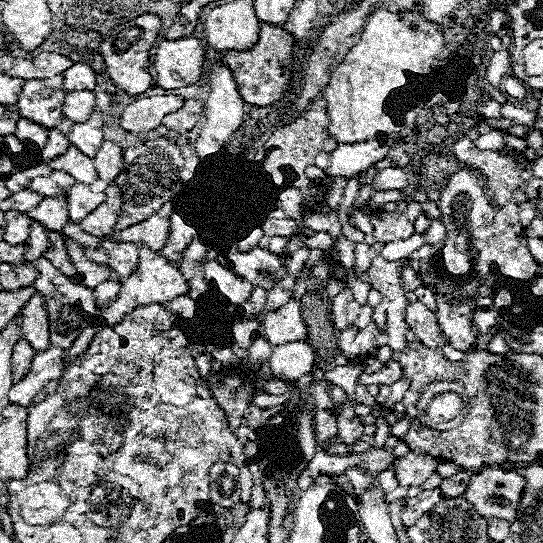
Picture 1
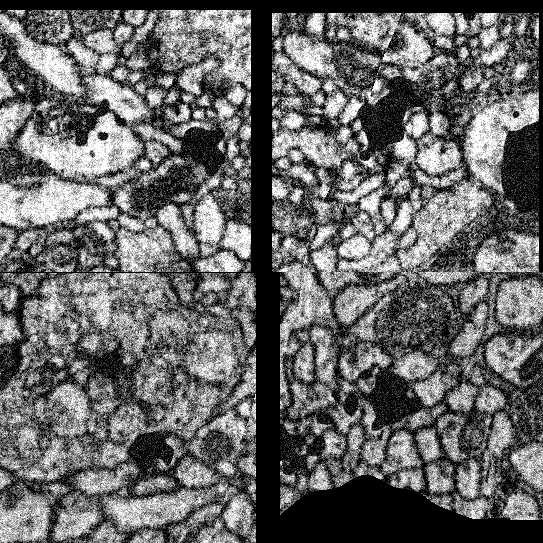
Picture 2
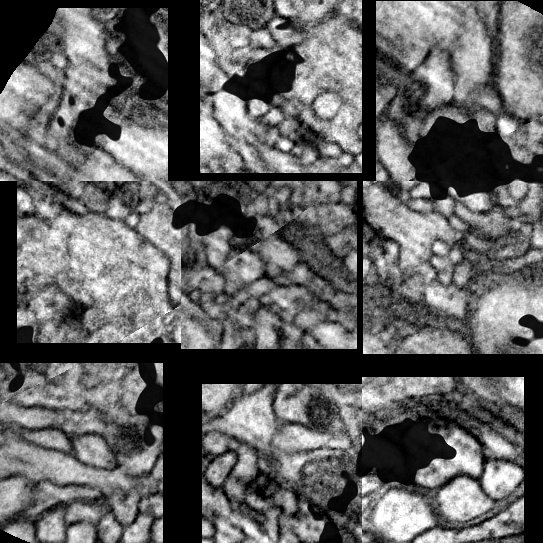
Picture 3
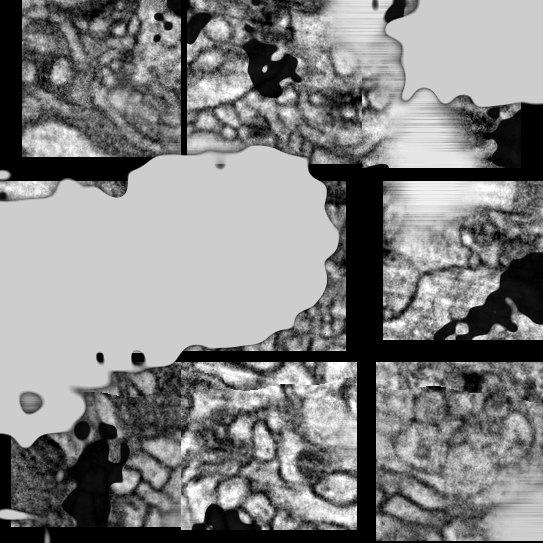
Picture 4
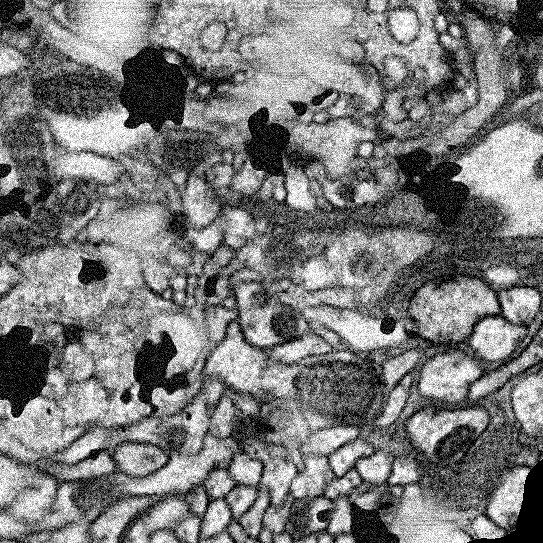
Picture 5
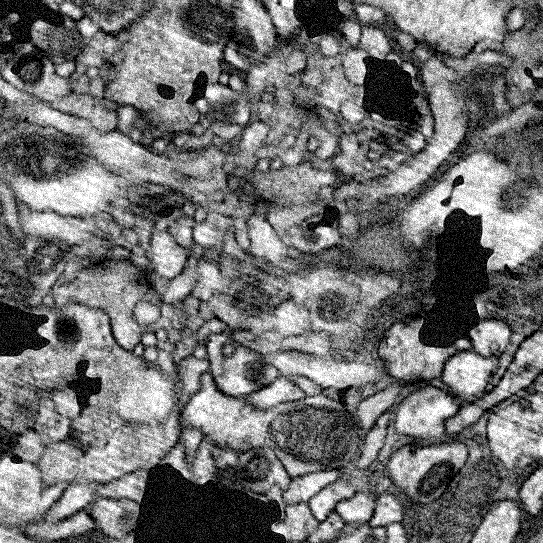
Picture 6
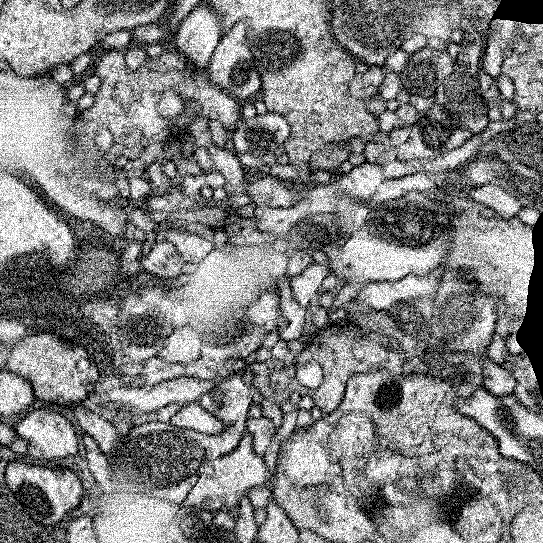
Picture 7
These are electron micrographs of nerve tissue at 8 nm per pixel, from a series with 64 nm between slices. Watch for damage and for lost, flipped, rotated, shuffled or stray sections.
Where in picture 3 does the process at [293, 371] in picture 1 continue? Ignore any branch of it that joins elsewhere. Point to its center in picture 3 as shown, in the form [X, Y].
[216, 247]

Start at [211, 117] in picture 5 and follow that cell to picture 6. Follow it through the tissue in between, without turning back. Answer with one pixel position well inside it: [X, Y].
[193, 164]

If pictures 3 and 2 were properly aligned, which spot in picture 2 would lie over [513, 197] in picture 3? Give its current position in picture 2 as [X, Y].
[445, 35]

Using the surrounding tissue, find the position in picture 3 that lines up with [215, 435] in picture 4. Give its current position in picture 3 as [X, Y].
[267, 483]

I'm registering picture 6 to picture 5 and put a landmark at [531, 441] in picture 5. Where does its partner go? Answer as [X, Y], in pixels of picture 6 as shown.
[509, 474]

